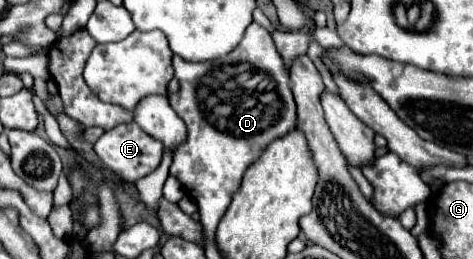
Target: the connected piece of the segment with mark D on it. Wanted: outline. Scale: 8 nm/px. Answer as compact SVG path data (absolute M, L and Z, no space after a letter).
M255 21L247 27L243 41L225 57L191 63L173 55L173 71L179 81L179 93L169 95L169 103L185 121L187 139L177 147L171 175L179 179L187 197L197 203L205 239L215 239L219 219L239 191L245 169L269 141L295 127L289 71L269 31Z

